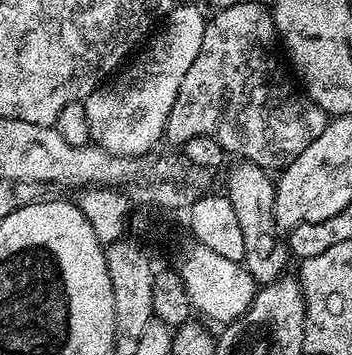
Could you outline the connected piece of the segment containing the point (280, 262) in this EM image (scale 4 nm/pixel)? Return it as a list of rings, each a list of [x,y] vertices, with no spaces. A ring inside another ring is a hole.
[[[249,162],[235,164],[238,165],[226,176],[224,194],[232,202],[232,210],[236,210],[236,219],[240,221],[240,234],[244,234],[245,268],[259,285],[265,286],[287,271],[286,260],[288,261],[287,245],[278,241],[279,233],[274,223],[275,181],[265,168]]]

